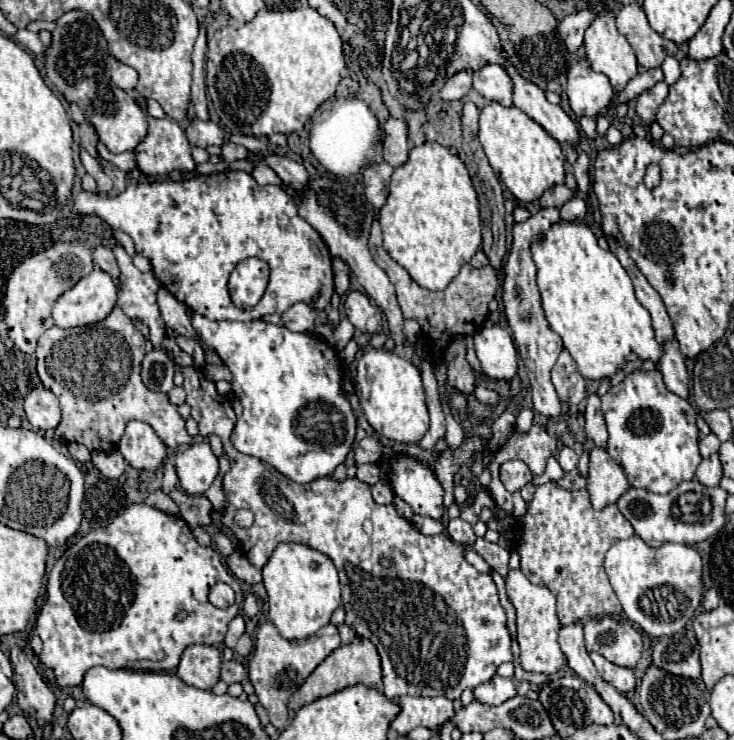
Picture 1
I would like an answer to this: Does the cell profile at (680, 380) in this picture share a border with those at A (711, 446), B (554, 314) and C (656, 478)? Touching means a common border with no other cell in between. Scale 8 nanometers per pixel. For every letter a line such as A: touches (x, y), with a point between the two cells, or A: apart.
A: apart
B: touches (662, 351)
C: touches (667, 387)

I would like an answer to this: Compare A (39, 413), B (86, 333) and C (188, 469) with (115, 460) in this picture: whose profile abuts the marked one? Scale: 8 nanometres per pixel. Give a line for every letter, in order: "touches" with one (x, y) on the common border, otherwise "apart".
A: apart
B: touches (105, 451)
C: apart

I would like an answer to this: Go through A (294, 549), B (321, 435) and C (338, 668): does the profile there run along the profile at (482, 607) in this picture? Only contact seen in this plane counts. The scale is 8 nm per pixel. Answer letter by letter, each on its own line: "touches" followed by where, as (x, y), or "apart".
A: touches (305, 546)
B: touches (268, 462)
C: touches (377, 652)

